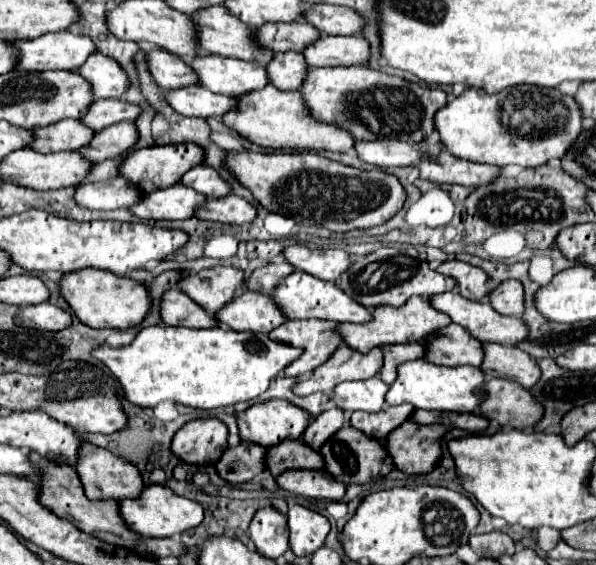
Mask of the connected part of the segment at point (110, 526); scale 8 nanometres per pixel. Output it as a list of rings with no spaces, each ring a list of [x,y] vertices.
[[[30,452],[28,458],[40,470],[40,482],[38,482],[40,496],[38,498],[40,498],[40,504],[44,504],[50,512],[54,512],[56,516],[60,516],[64,520],[70,520],[82,532],[88,532],[108,544],[116,544],[116,546],[124,546],[124,548],[132,548],[136,544],[138,536],[134,532],[130,532],[128,528],[124,528],[124,522],[120,520],[120,514],[116,512],[116,504],[118,504],[116,500],[110,500],[110,498],[108,500],[88,500],[84,496],[80,478],[72,466],[52,464],[50,460],[40,458],[36,452]]]

